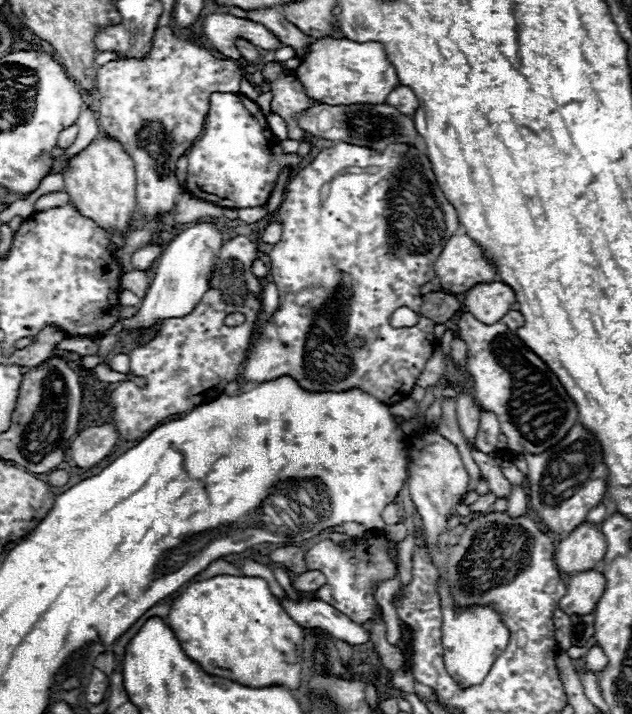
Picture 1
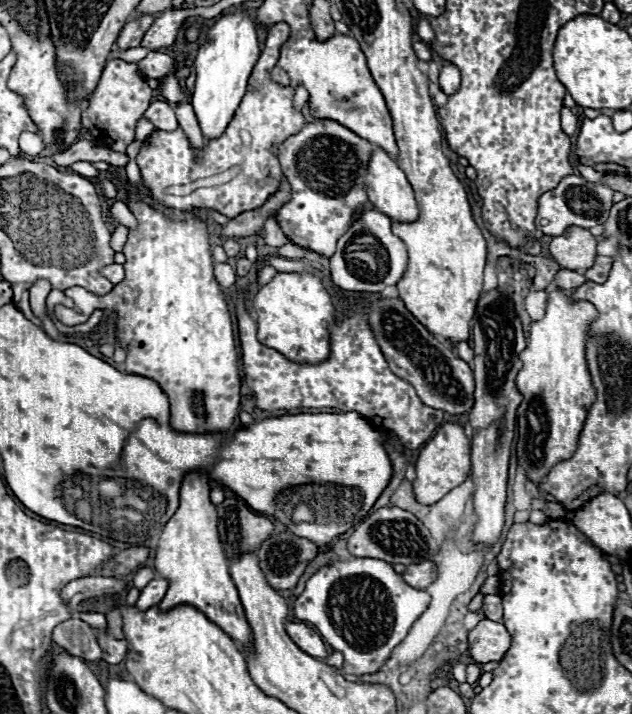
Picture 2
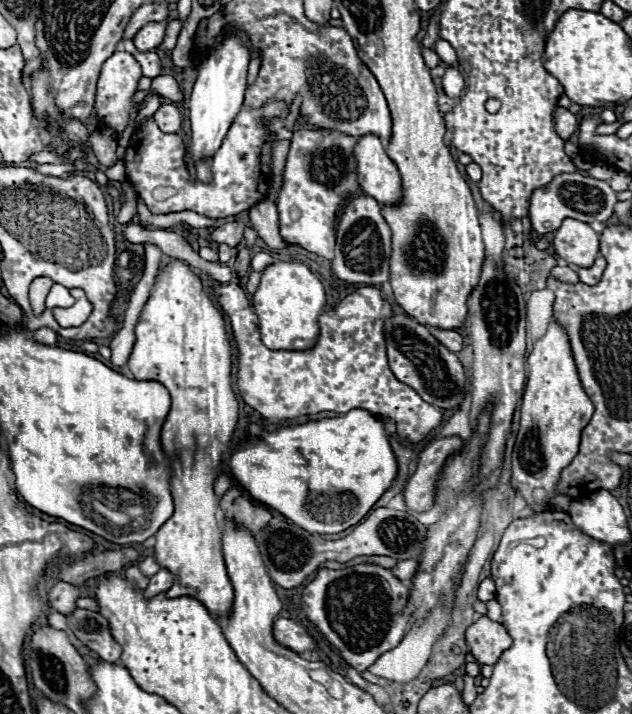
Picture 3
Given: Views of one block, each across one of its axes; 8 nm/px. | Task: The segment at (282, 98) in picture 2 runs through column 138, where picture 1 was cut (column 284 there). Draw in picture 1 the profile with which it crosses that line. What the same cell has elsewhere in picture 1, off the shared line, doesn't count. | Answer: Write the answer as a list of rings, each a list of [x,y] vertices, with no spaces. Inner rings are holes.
[[[214,92],[210,96],[206,128],[186,152],[186,158],[186,192],[222,208],[264,206],[282,168],[290,166],[294,170],[302,162],[302,156],[286,154],[282,150],[280,140],[270,132],[268,122],[256,102],[242,94],[228,92]]]

